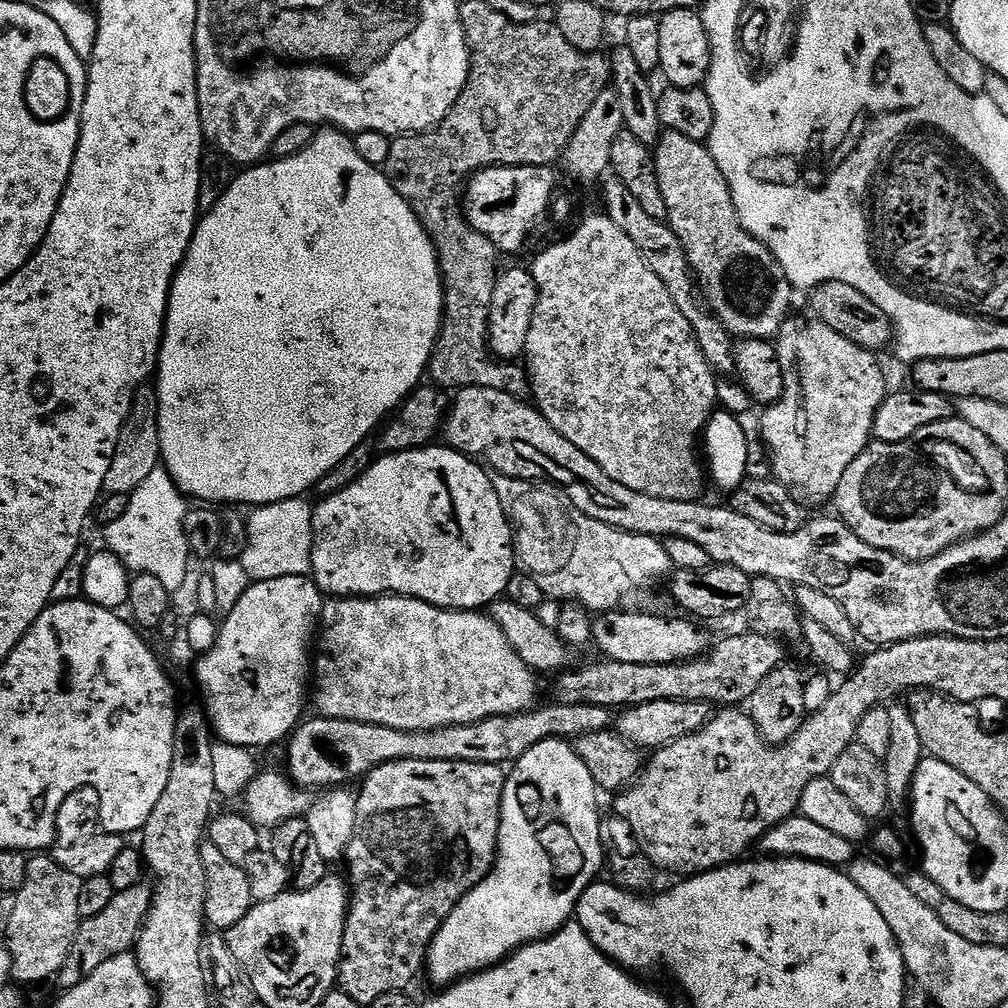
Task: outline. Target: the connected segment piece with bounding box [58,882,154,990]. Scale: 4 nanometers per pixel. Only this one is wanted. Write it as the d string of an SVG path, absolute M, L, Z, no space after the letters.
M141 882L130 890L117 892L114 902L110 902L110 906L106 906L106 910L102 910L102 914L80 924L68 960L58 975L61 989L67 990L78 986L84 979L89 978L90 974L93 974L102 963L114 959L116 955L131 953L135 949L136 940L144 928L148 912L152 909L153 891L151 883Z

